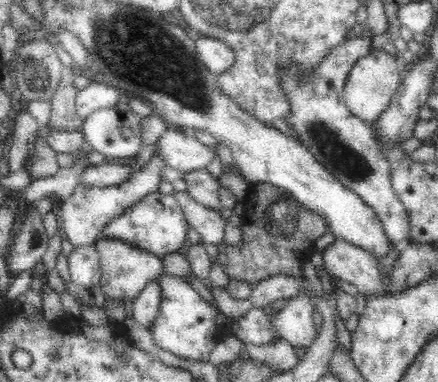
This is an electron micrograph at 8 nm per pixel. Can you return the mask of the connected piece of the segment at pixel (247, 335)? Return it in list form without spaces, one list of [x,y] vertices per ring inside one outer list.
[[[253,308],[238,321],[233,321],[232,335],[244,343],[267,345],[275,341],[277,330],[262,308]]]

